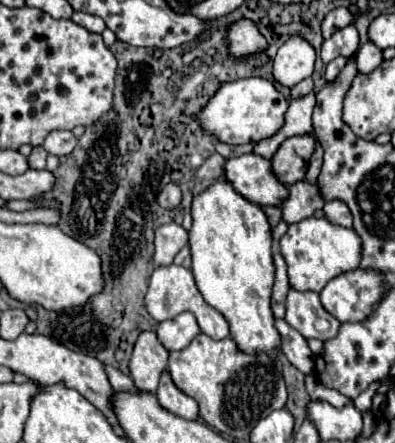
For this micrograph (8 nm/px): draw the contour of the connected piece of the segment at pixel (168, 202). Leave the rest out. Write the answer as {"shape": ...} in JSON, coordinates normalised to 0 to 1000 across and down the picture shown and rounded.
{"shape":[[[425,415],[405,438],[400,438],[400,460],[420,474],[441,474],[451,470],[461,456],[461,433],[446,415]]]}

